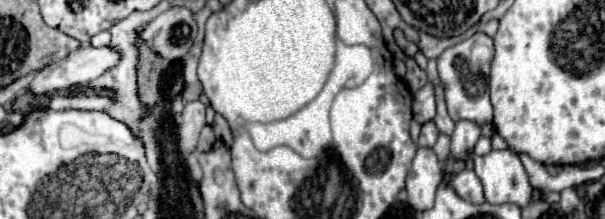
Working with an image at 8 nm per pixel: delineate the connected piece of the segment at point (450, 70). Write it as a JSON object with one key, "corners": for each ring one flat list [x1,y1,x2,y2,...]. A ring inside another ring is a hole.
{"corners":[[478,31,470,39,446,49,438,57,438,73,440,81,444,85,446,93,446,105,448,113,454,121,472,121,478,125,492,123,492,105,488,99,488,75,490,75,490,63,494,57,492,39,486,37,486,33]]}

